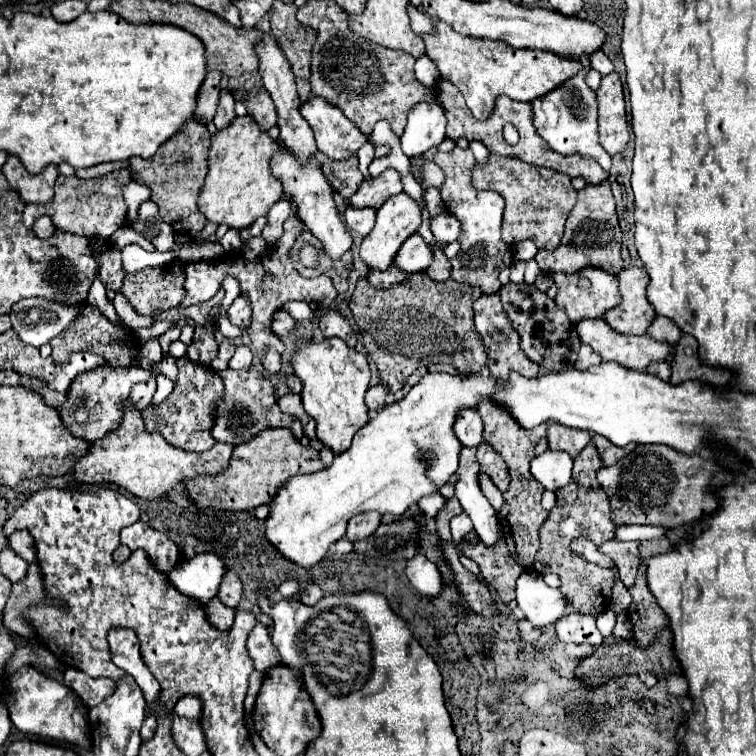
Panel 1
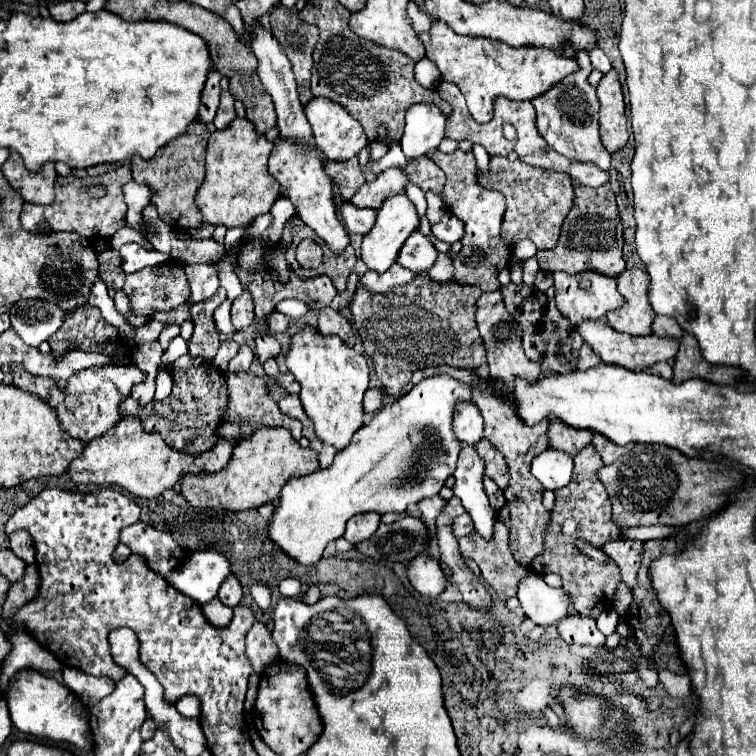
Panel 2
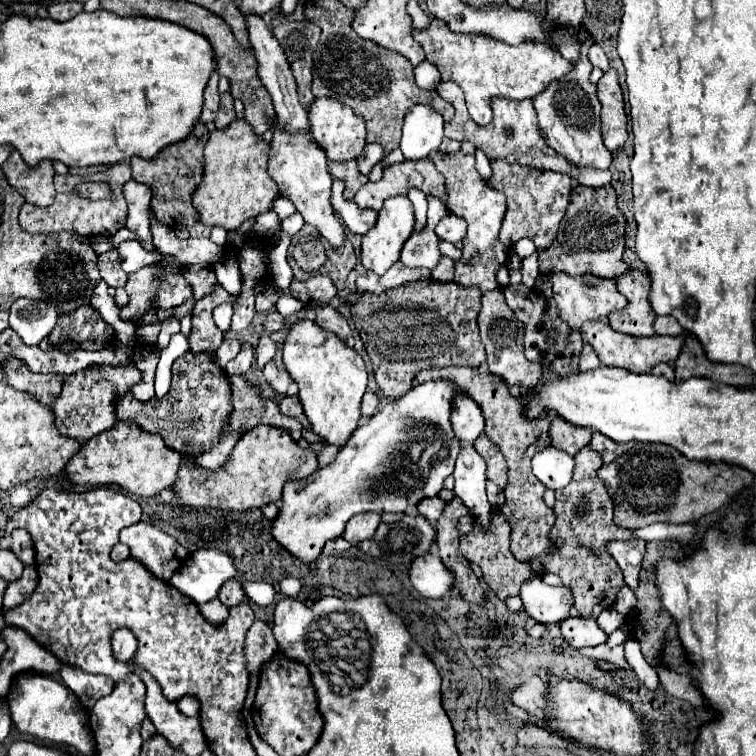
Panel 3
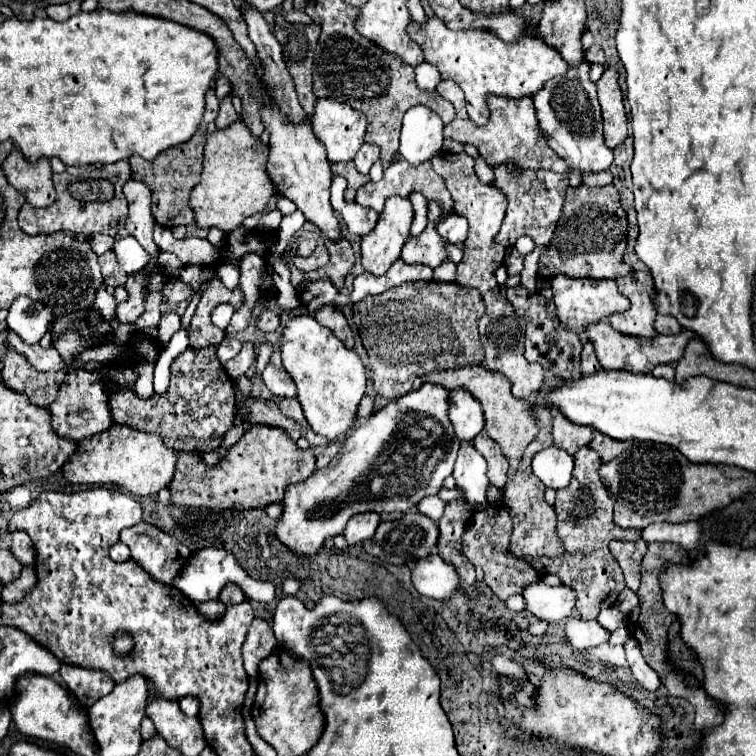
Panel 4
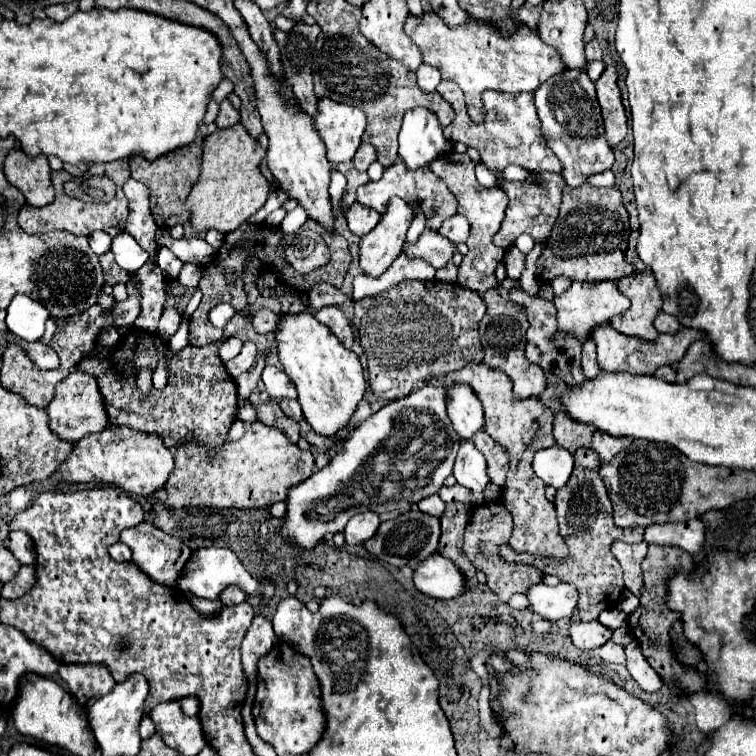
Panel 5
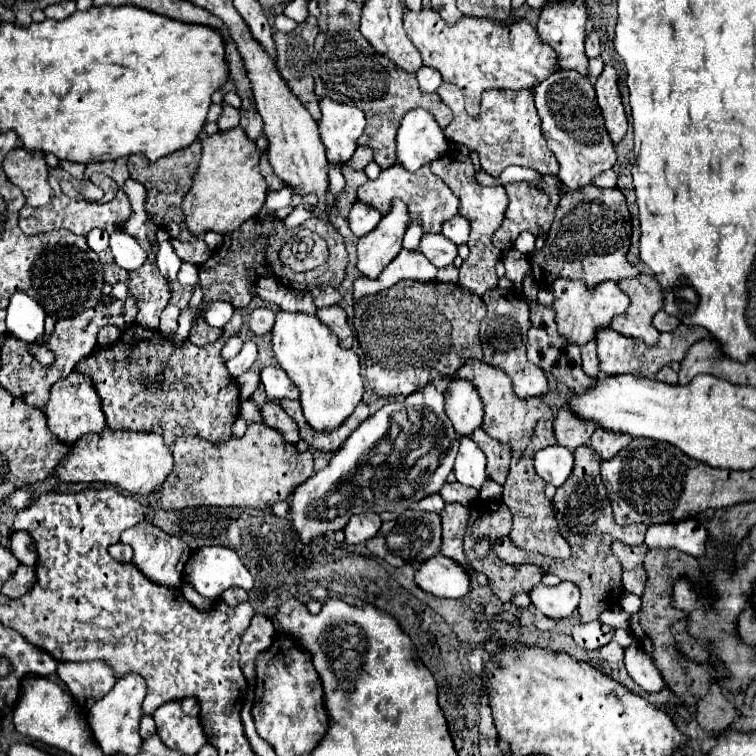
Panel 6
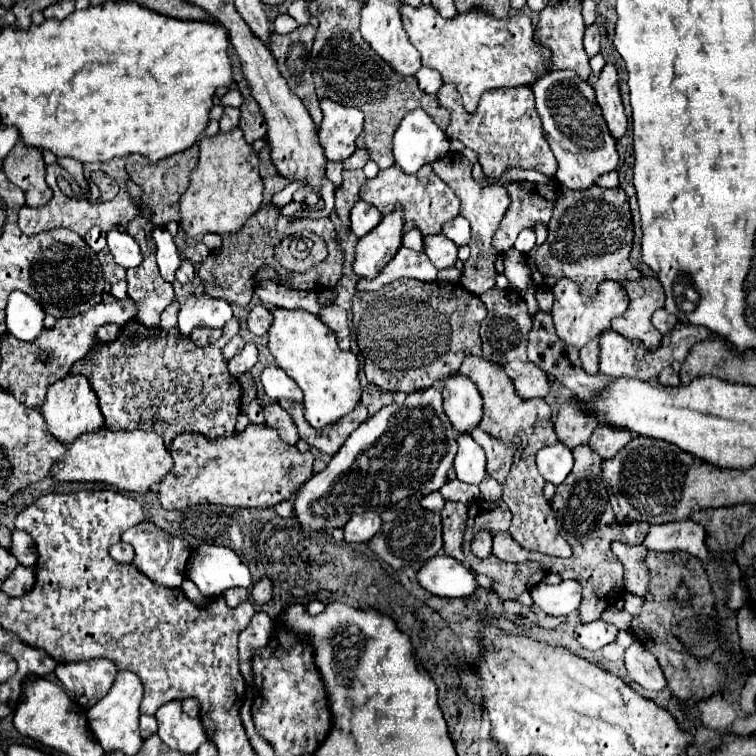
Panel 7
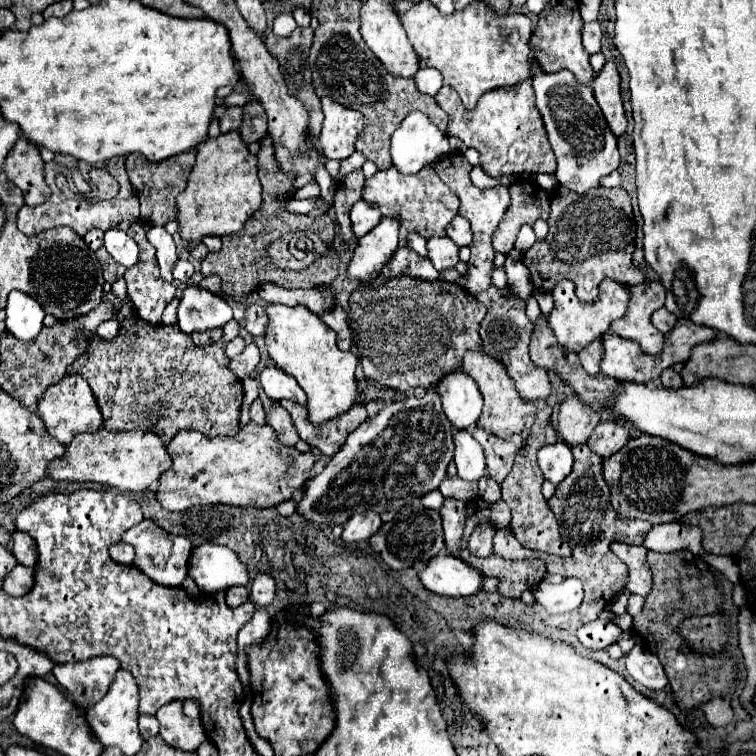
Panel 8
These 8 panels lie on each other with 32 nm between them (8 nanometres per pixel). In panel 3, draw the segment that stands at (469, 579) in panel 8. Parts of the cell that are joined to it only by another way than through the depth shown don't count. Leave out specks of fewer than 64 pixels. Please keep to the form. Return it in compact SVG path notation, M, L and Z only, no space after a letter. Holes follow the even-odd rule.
M434 554L416 558L410 566L410 578L424 578L424 584L430 584L430 590L436 590L436 596L444 596L452 586L452 572L446 570L442 560Z

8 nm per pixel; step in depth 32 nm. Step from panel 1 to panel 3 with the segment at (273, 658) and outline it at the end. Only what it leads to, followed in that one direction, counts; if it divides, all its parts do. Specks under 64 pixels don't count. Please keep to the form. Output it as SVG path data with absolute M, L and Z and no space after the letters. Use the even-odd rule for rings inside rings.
M256 620L246 634L244 656L248 660L250 674L260 674L262 664L266 664L278 652L278 644L266 622Z

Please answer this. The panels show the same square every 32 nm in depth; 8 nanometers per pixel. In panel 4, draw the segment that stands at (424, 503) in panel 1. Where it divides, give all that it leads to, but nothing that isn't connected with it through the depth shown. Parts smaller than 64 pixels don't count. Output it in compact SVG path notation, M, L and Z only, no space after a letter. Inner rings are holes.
M432 496L432 498L424 498L424 500L418 504L418 512L426 514L426 516L430 516L434 522L438 522L440 516L442 516L442 512L444 512L444 506L446 506L444 500L440 500L438 496Z

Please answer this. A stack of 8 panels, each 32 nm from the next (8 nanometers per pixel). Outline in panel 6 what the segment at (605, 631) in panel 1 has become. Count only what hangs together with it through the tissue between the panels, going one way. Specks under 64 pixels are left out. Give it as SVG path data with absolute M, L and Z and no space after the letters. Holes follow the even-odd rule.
M608 608L600 614L600 622L602 624L608 624L612 628L628 628L628 614L624 610L618 610L618 608Z

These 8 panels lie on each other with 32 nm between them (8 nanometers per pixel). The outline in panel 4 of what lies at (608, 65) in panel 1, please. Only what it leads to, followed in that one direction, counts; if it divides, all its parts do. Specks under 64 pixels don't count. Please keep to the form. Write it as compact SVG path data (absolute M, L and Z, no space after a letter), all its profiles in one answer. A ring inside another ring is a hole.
M592 44L590 46L590 50L586 52L586 60L590 64L600 64L600 66L606 68L606 58L604 58L604 52L602 52L602 48L598 44Z

